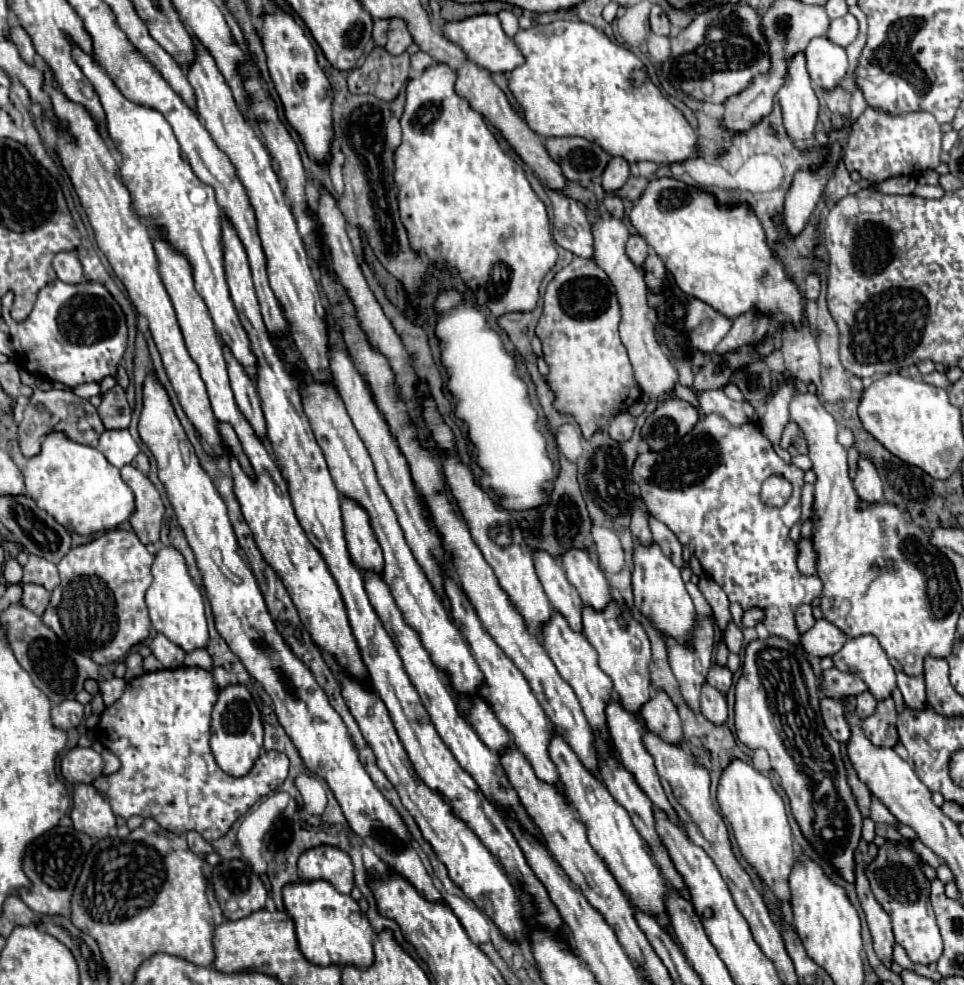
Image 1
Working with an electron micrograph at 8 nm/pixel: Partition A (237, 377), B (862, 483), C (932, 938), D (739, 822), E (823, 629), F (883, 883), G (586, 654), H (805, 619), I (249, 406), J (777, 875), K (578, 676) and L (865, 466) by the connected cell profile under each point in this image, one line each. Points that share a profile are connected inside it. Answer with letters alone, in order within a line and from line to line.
A I
B L
C F
D J
E
G K
H

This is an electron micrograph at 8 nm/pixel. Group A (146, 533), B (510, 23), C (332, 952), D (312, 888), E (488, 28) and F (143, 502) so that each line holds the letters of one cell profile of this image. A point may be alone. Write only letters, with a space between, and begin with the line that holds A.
A F
B
C D
E

